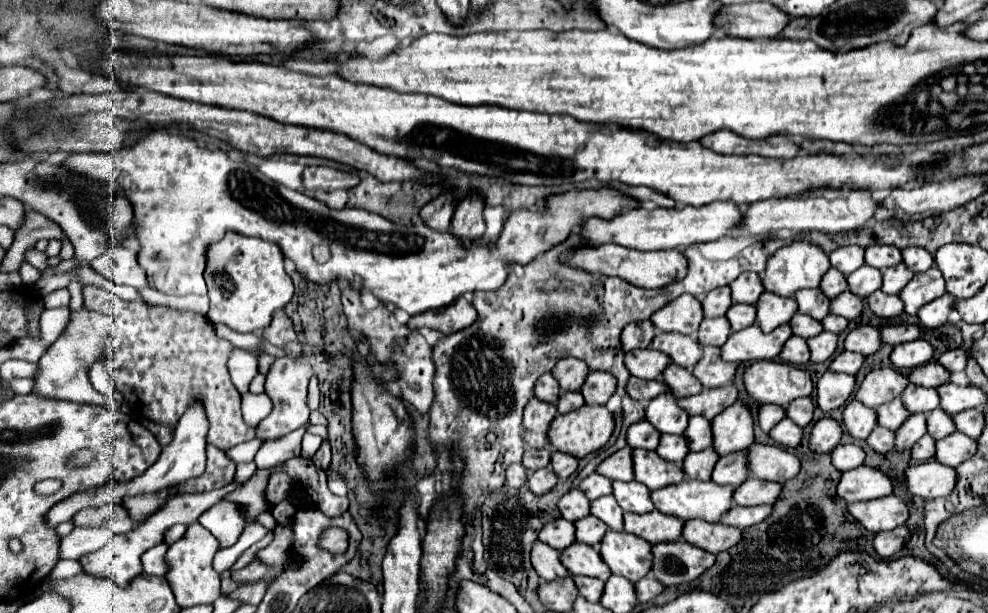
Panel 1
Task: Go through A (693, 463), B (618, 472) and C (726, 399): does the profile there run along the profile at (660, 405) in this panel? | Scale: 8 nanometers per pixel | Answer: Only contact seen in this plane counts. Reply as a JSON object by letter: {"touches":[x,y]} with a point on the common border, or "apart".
{"A":"apart","B":"apart","C":{"touches":[682,408]}}

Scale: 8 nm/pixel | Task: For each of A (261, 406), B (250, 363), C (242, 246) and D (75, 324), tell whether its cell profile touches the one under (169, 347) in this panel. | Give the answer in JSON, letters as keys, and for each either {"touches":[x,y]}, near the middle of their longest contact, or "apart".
{"A":{"touches":[242,414]},"B":{"touches":[230,375]},"C":{"touches":[210,320]},"D":{"touches":[112,322]}}

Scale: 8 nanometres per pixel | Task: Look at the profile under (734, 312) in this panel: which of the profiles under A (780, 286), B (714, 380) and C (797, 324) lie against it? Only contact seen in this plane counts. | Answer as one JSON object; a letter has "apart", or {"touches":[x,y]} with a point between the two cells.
{"A":"apart","B":"apart","C":"apart"}

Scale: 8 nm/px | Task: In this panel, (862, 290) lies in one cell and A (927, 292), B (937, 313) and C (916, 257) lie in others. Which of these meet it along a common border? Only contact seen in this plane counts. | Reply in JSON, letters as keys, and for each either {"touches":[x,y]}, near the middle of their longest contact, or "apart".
{"A":"apart","B":"apart","C":"apart"}

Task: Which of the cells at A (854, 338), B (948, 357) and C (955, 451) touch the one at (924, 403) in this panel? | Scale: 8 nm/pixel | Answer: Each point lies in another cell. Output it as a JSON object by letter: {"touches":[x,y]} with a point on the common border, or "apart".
{"A":"apart","B":"apart","C":"apart"}

